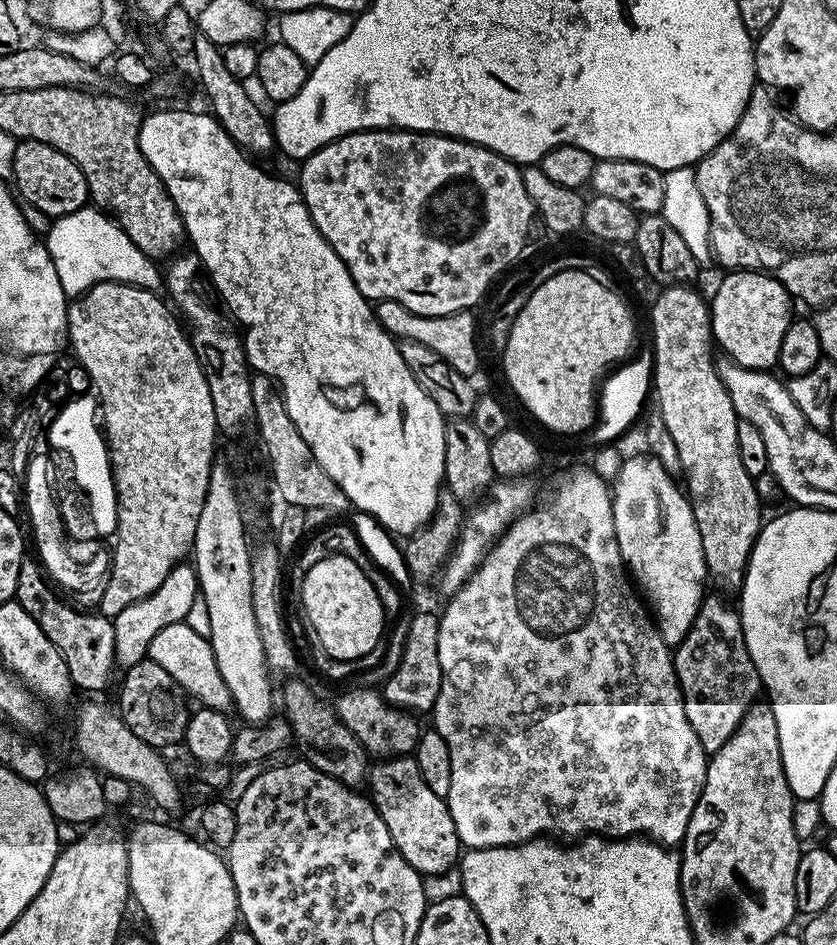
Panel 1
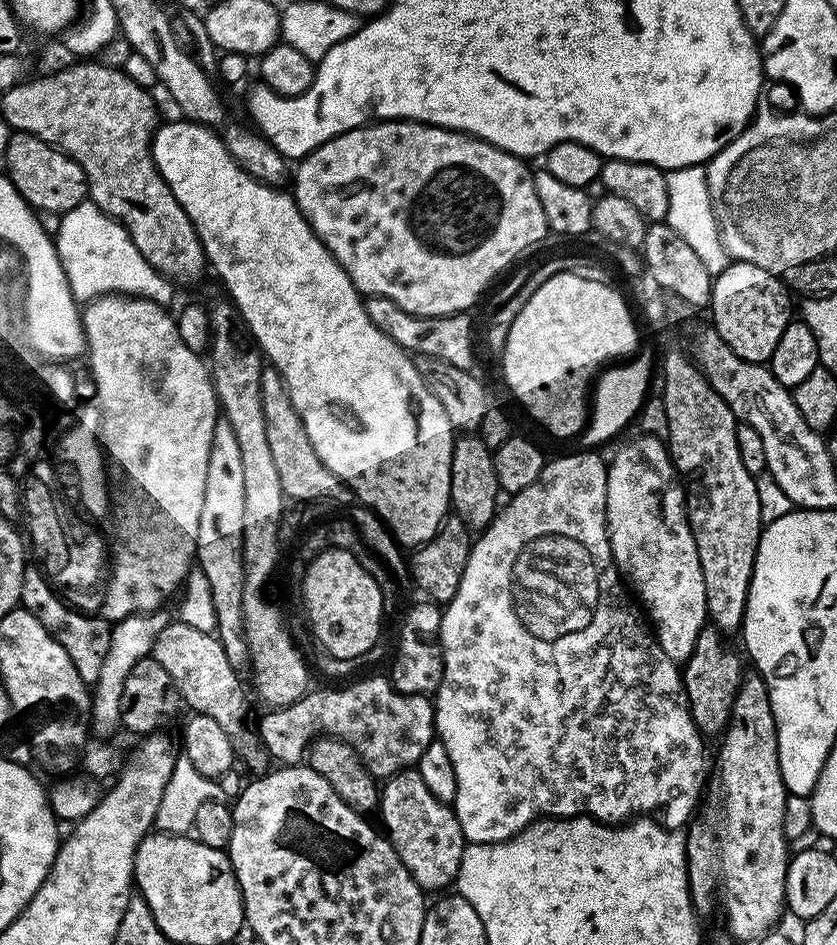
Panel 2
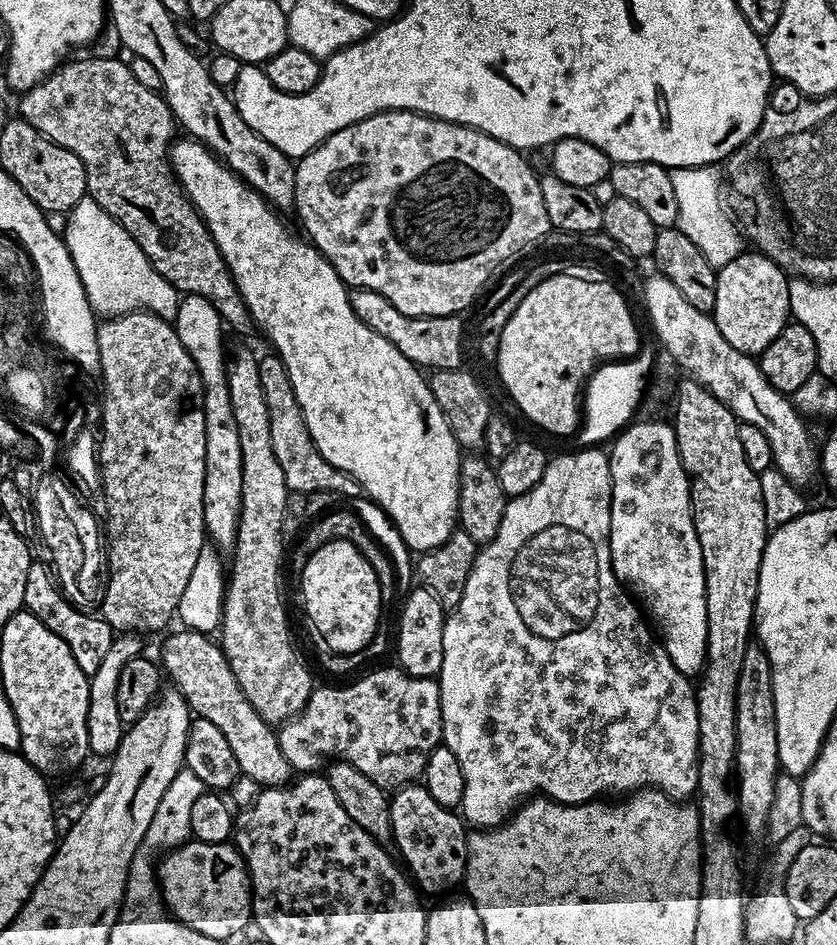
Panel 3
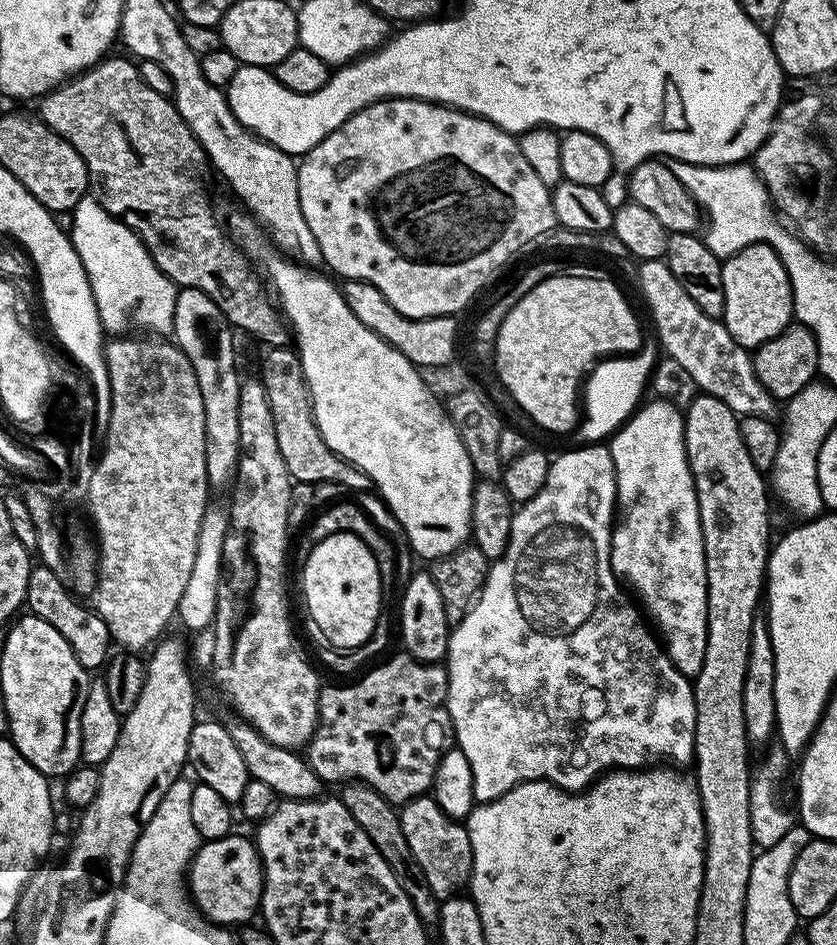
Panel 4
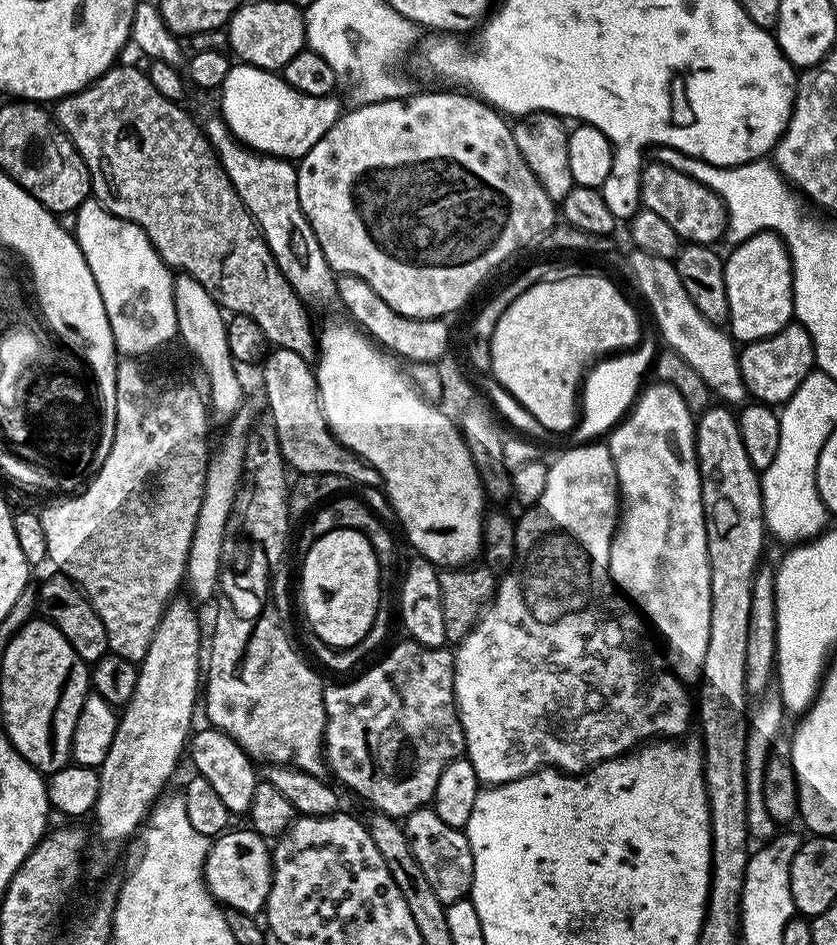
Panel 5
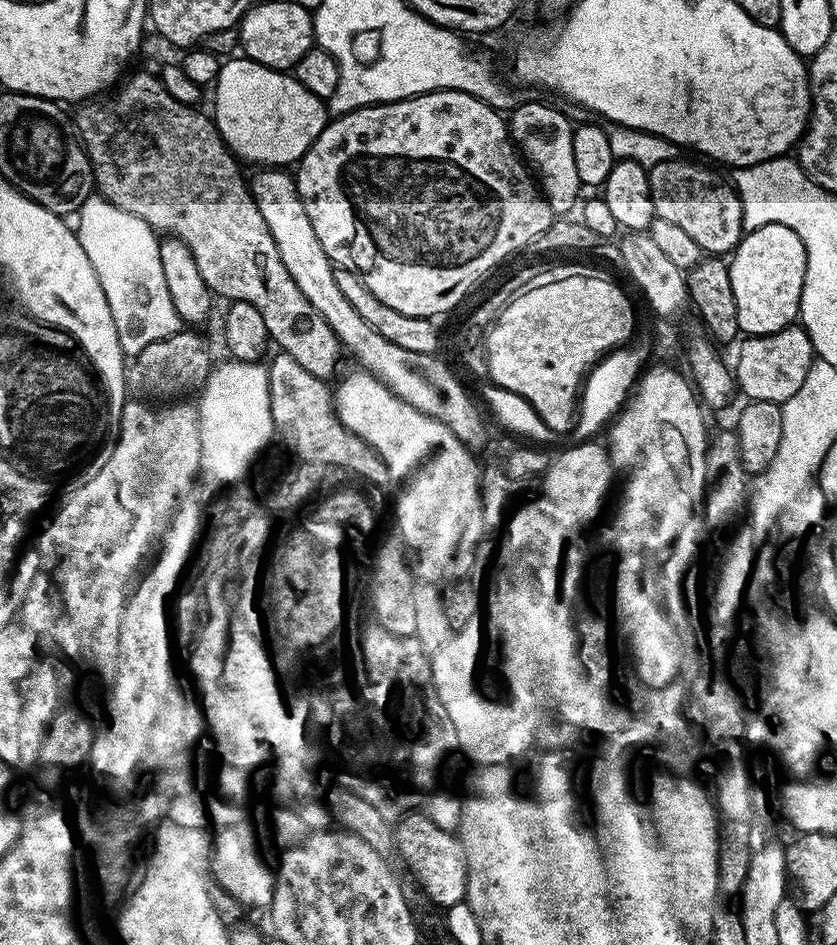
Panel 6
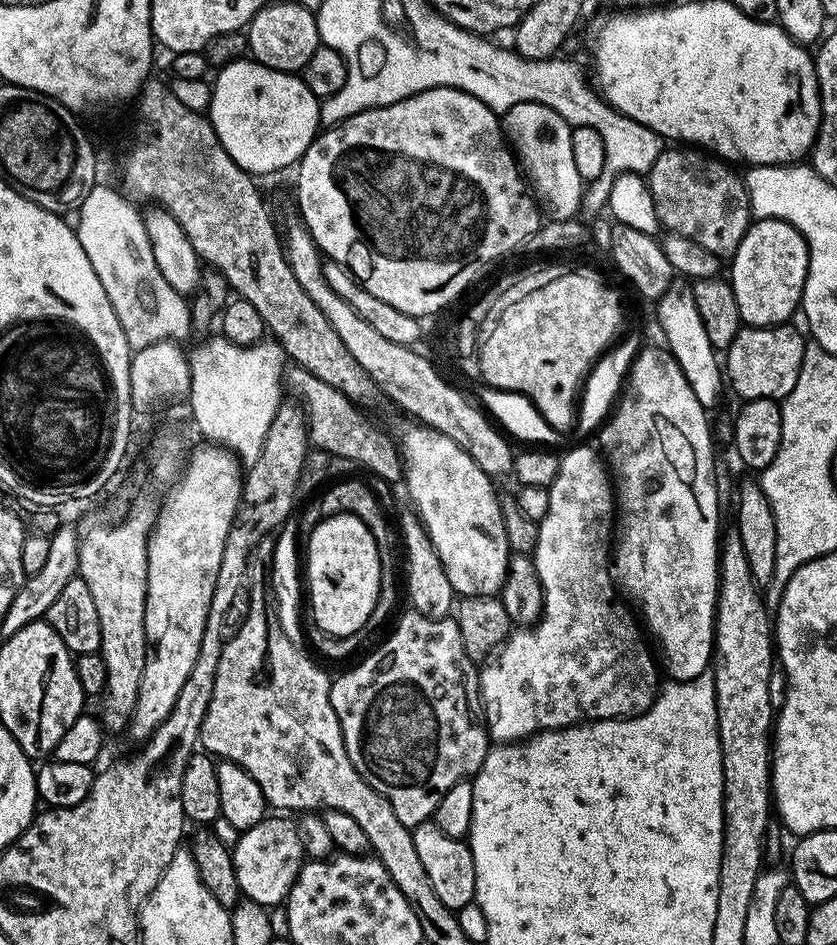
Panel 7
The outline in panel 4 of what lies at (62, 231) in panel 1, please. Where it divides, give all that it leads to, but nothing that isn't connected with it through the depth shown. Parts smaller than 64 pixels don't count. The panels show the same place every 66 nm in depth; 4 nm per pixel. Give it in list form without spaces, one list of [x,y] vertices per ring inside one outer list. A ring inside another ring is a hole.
[[[86,194],[73,208],[70,239],[87,272],[105,333],[121,336],[139,330],[171,335],[178,286],[158,270],[136,232],[105,211],[93,195]]]

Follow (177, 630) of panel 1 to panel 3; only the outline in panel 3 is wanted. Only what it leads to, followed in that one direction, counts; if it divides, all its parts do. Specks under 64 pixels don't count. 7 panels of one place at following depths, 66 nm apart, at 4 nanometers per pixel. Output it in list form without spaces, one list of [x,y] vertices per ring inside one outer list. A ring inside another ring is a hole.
[[[185,628],[178,630],[163,642],[160,662],[167,677],[169,674],[172,678],[171,683],[176,690],[183,694],[189,711],[197,718],[209,720],[209,722],[216,724],[218,729],[222,731],[232,750],[232,754],[234,754],[241,775],[252,778],[259,784],[259,787],[284,787],[285,784],[291,781],[292,769],[280,750],[277,733],[250,705],[249,699],[246,698],[246,694],[238,686],[237,679],[234,678],[233,671],[230,670],[223,649],[209,635],[203,632]]]

